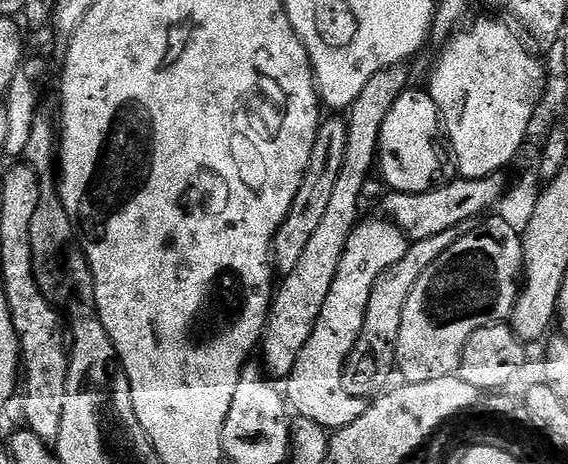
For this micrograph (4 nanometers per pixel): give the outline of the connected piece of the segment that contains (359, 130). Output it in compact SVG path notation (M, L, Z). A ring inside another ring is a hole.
M407 67L387 68L370 82L366 82L366 90L358 94L347 113L348 141L346 142L346 158L342 162L342 171L334 185L330 203L318 230L306 245L301 260L294 265L294 270L279 281L268 308L268 321L264 327L262 367L269 377L276 382L287 381L298 362L298 354L302 354L302 346L310 342L310 334L318 322L318 314L322 310L322 302L326 302L326 294L330 294L330 286L334 282L334 274L338 270L338 262L342 262L342 254L346 250L346 242L356 229L361 219L360 199L364 196L364 187L368 184L368 175L373 175L380 154L380 135L382 122L386 122L386 114L390 114L390 106L398 102L403 92L409 91Z

